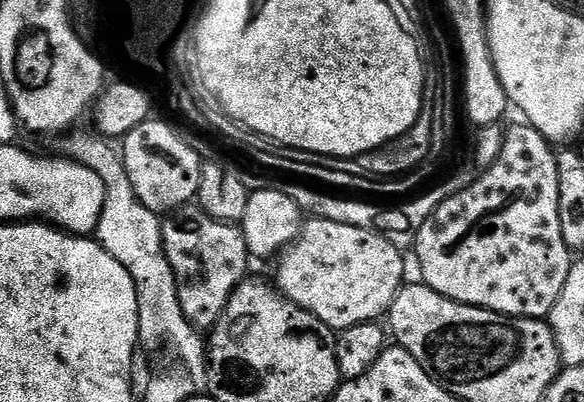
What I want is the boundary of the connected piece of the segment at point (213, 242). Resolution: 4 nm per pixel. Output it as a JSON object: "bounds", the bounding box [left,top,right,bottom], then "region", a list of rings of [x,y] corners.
{"bounds":[162,203,252,330],"region":[[[197,203],[165,213],[162,220],[162,241],[166,257],[176,278],[180,310],[191,326],[209,330],[228,306],[228,298],[236,286],[247,279],[246,263],[252,260],[244,234],[238,224],[225,224],[212,218]]]}

